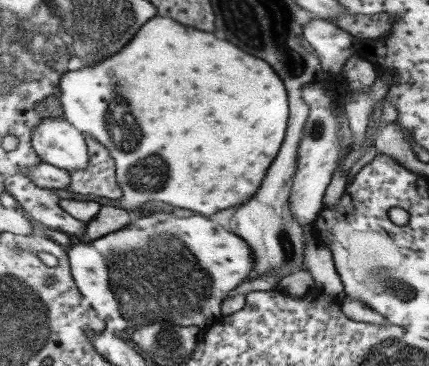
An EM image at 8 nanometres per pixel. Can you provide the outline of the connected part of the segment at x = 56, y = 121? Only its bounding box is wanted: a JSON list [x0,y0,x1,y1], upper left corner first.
[31,117,88,172]

